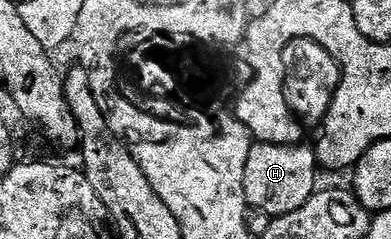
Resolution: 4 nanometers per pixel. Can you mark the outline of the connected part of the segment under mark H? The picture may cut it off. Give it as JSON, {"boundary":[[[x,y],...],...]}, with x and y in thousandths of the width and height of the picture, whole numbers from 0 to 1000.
{"boundary":[[[777,598],[765,607],[647,603],[639,649],[629,665],[629,732],[624,736],[624,795],[642,870],[668,874],[691,912],[719,908],[742,883],[762,883],[762,866],[772,866],[772,849],[783,849],[798,828],[801,808],[813,791],[813,770],[808,774],[813,678],[806,619],[785,623],[783,607]]]}

